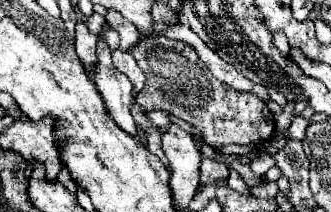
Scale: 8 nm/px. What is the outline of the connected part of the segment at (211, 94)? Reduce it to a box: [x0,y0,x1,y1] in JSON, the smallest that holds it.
[130,36,274,148]

